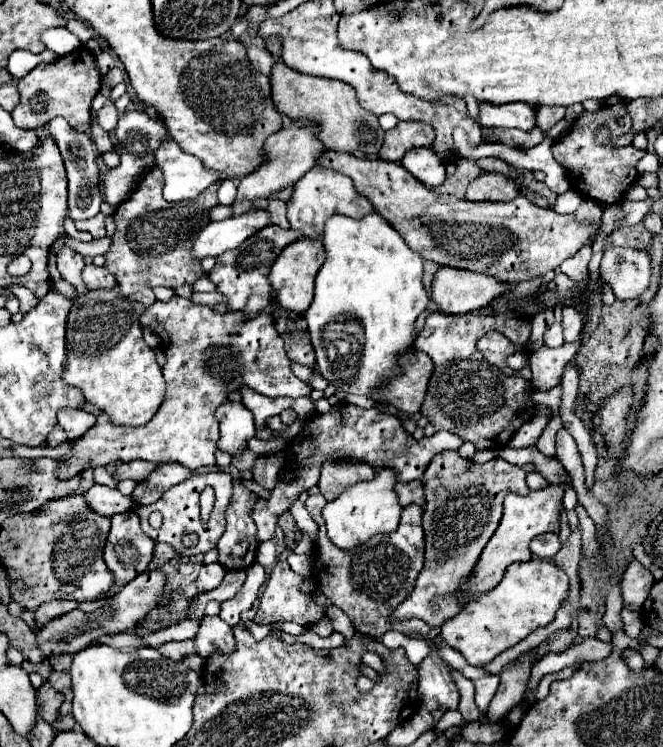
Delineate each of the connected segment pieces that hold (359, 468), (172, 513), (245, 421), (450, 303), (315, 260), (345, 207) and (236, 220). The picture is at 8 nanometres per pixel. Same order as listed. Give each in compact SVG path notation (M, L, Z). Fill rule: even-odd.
M328 459L328 461L322 463L318 487L320 487L320 493L328 501L332 501L348 485L354 485L360 479L370 479L370 477L374 477L374 469L368 463L344 461L344 459Z
M192 475L190 479L174 485L172 489L168 489L160 501L156 501L154 505L146 505L146 507L138 507L136 513L138 517L142 517L142 531L156 543L168 543L172 545L180 555L196 555L196 553L202 553L202 549L212 549L216 547L218 539L222 537L220 533L218 535L212 535L212 519L208 519L206 523L200 519L200 505L198 505L198 497L200 497L200 475ZM152 511L160 511L162 517L164 517L164 523L160 529L152 529L150 523L148 523L148 515ZM184 533L196 533L198 535L198 545L196 547L182 547L182 535Z
M228 401L218 409L216 417L220 423L218 449L232 457L246 451L248 439L252 439L256 433L252 413L244 405Z
M440 267L432 277L432 301L444 313L470 313L486 307L506 285L482 273Z
M300 239L292 245L288 245L280 257L276 259L276 263L270 269L270 285L274 291L274 303L280 305L282 309L288 311L296 311L302 313L310 307L312 295L314 295L314 277L318 273L318 269L322 267L322 261L326 259L326 253L322 249L322 241L312 241L312 239Z
M322 165L312 167L296 185L294 185L294 193L288 201L288 221L292 229L302 231L304 237L318 237L322 233L322 225L326 221L326 217L334 215L334 213L342 213L342 215L350 215L350 217L364 217L368 213L372 213L374 207L370 205L370 201L360 195L350 177L340 175L334 169L326 169Z
M260 209L260 213L246 213L246 217L230 217L224 221L208 223L198 233L192 245L192 257L220 257L224 251L238 247L244 239L248 239L266 225L270 225L266 209Z

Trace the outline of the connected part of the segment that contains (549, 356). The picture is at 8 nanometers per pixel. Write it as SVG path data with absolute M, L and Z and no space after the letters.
M566 343L562 347L550 349L550 347L540 347L530 353L530 369L532 369L532 379L530 383L534 385L536 391L550 391L560 383L562 371L568 365L568 361L576 355L578 343Z

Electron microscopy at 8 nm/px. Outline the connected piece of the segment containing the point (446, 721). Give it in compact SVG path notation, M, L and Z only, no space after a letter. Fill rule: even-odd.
M446 711L442 715L442 719L436 721L436 723L438 723L438 729L442 729L442 731L446 731L452 725L458 725L458 727L464 727L466 725L466 721L462 719L462 715L458 711Z

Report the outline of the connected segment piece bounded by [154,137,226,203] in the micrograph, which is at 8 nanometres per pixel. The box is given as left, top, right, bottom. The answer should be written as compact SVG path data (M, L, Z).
M170 137L154 151L154 167L164 173L164 197L168 197L170 203L196 201L208 185L226 179L224 175L204 169L198 157L184 153Z

